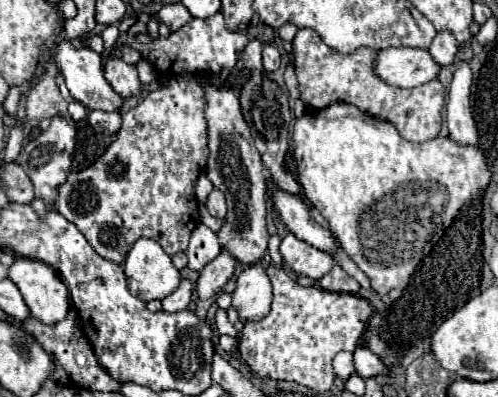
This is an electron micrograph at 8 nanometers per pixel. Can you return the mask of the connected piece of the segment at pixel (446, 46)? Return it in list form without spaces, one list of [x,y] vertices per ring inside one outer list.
[[[439,31],[439,33],[435,35],[429,51],[431,51],[431,55],[435,57],[435,61],[437,61],[439,65],[447,67],[447,65],[451,65],[451,63],[455,61],[457,47],[459,47],[459,45],[457,45],[457,41],[455,41],[455,37],[453,37],[451,31]]]

